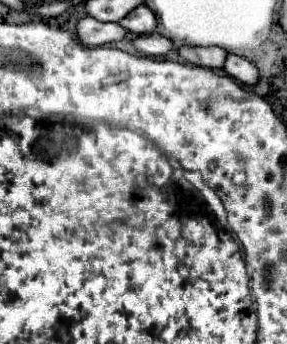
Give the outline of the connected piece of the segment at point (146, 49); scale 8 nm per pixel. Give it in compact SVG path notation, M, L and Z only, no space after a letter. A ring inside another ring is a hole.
M152 33L152 35L144 35L144 37L136 37L134 47L144 55L164 57L168 51L172 51L172 41L158 33Z

